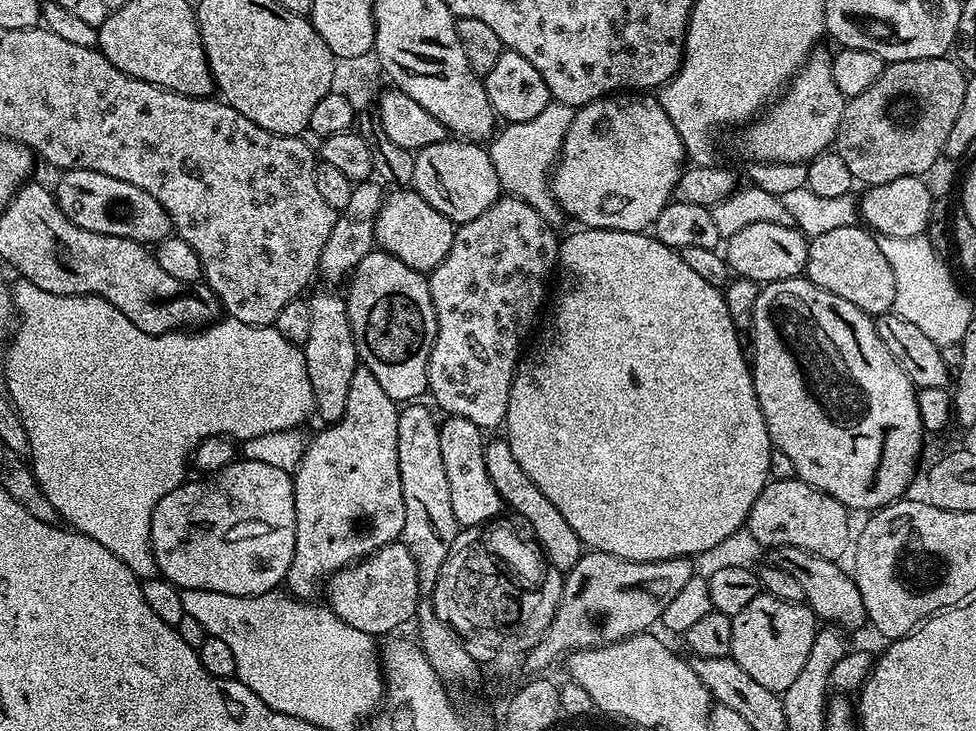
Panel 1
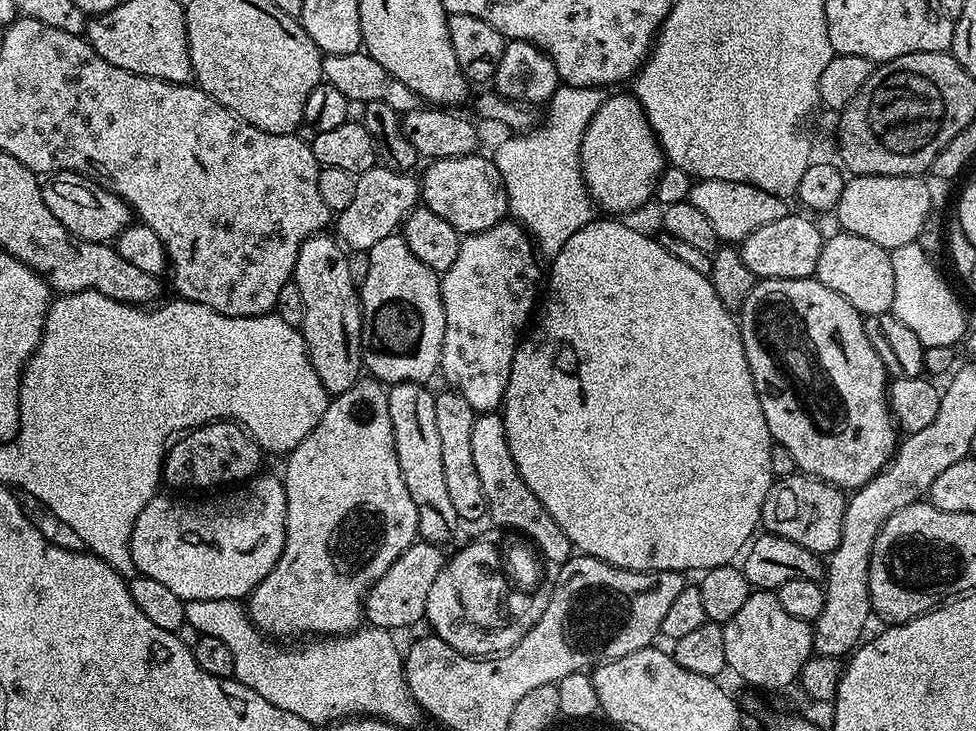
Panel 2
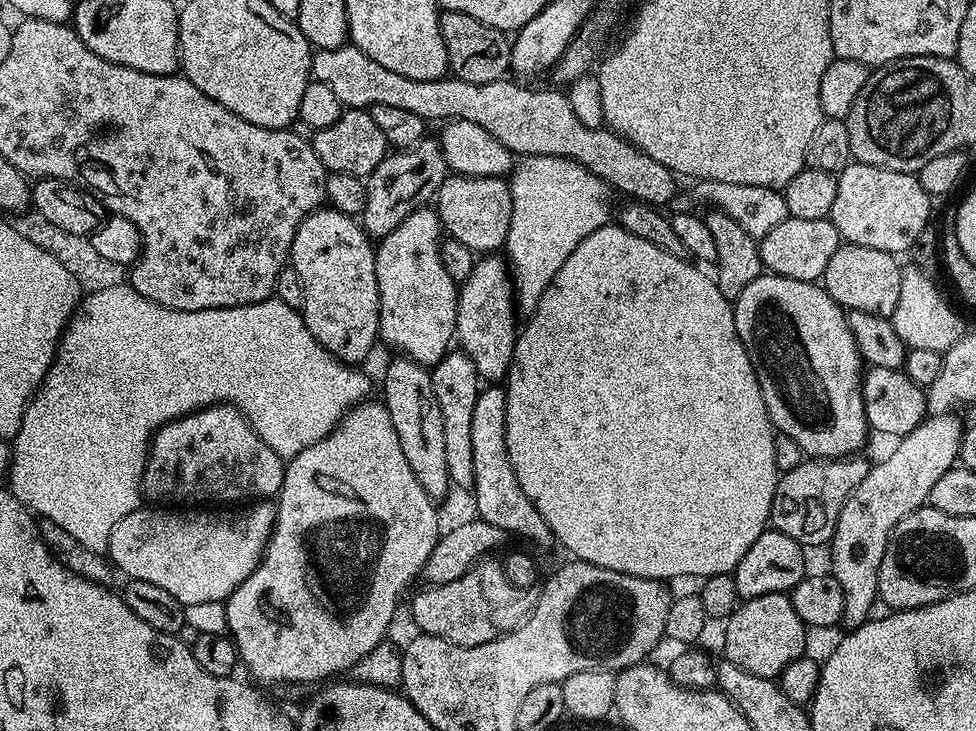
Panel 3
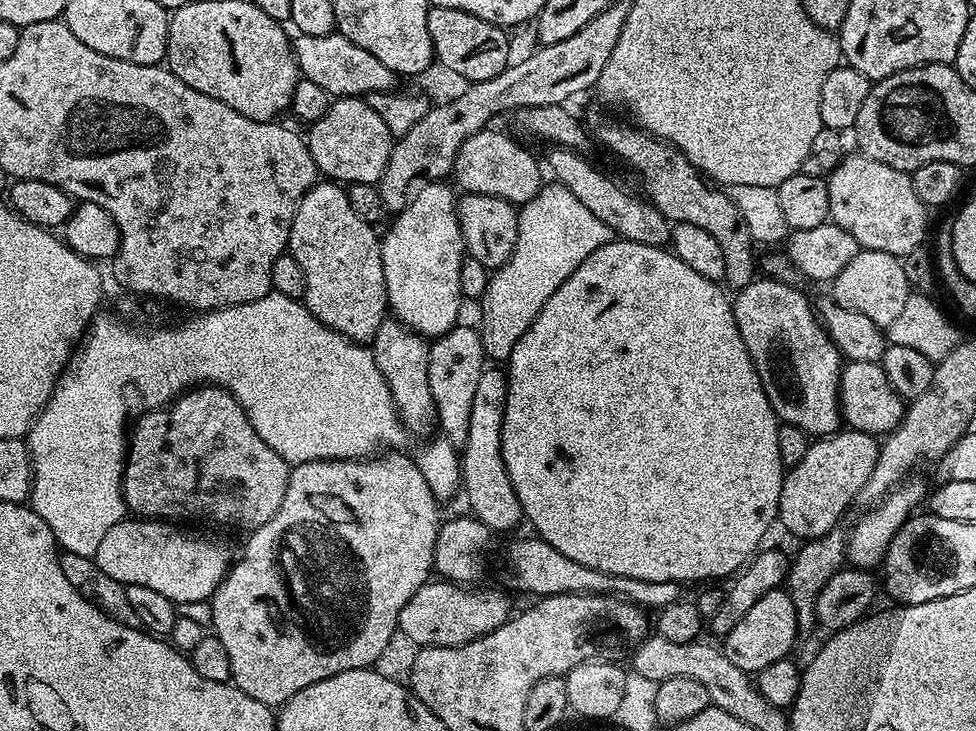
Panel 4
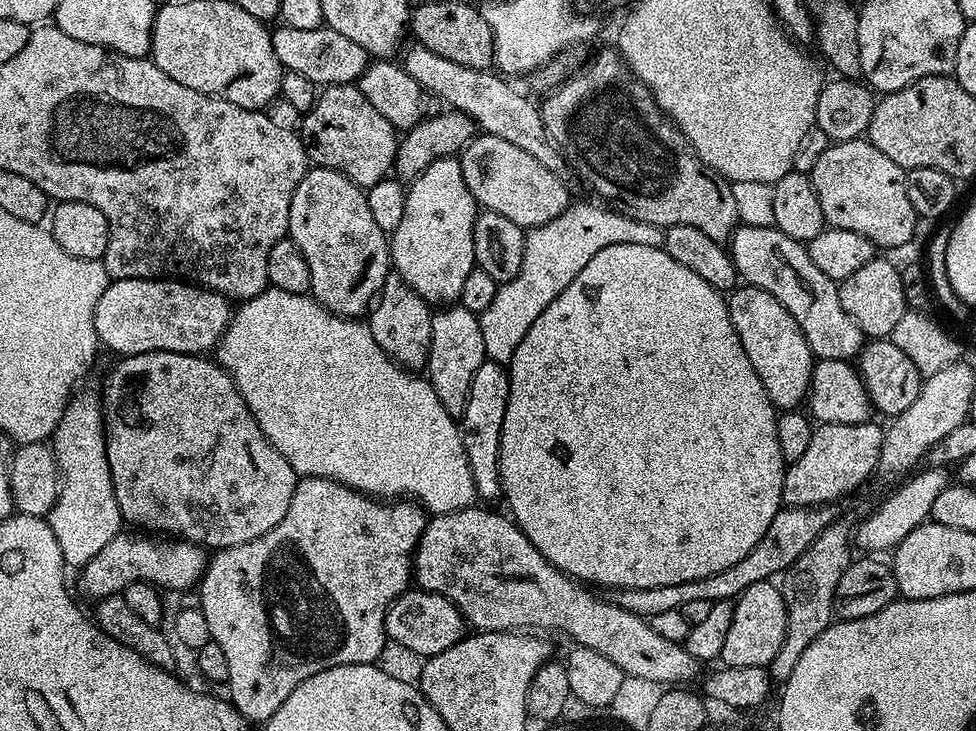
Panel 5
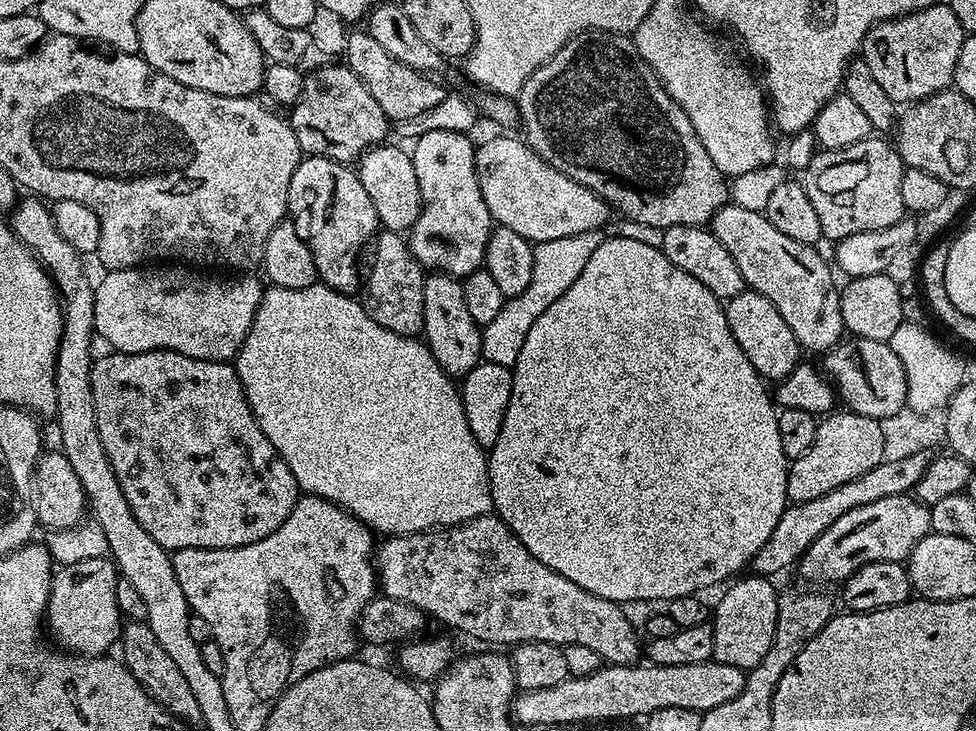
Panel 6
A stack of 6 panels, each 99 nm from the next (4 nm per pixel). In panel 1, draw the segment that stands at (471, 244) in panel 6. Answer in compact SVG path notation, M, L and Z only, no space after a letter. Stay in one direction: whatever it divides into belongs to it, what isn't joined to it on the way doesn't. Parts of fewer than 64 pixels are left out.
M373 250L358 262L347 281L346 303L350 330L354 334L356 355L359 363L378 378L382 390L390 394L390 398L397 402L416 402L420 395L428 392L428 363L432 347L436 341L436 311L430 298L428 276L425 273L406 266L394 254Z

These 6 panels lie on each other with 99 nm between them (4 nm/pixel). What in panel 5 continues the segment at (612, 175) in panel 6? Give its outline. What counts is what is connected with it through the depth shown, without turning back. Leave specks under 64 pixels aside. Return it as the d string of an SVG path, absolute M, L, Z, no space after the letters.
M615 47L604 48L601 52L596 52L587 57L584 63L576 69L575 72L569 75L568 79L563 84L551 89L547 93L548 101L545 104L539 105L540 113L542 114L542 122L546 126L546 134L552 136L553 142L557 148L560 149L560 153L564 156L564 160L568 163L569 169L573 173L577 172L598 195L599 199L603 201L605 205L611 206L613 209L619 210L623 215L629 216L631 220L641 220L647 224L656 224L659 228L667 228L670 223L670 217L668 212L684 212L682 216L682 222L686 226L695 226L696 229L702 230L702 234L706 234L709 238L714 238L714 242L718 242L722 245L727 245L731 241L733 232L736 231L740 224L738 218L738 209L734 202L734 190L732 189L730 181L724 176L719 176L715 170L706 162L702 162L702 158L698 158L698 154L690 146L690 142L680 132L675 124L669 120L664 111L656 105L656 99L652 96L651 90L642 83L637 76L633 76L628 71L628 65L624 63L623 56Z

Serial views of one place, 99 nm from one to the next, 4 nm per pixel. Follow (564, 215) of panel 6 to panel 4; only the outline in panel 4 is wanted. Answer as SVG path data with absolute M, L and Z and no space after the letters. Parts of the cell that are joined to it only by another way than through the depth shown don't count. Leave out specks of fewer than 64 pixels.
M485 130L474 134L470 138L466 138L466 142L462 142L462 146L456 155L456 161L452 167L454 180L464 187L465 193L473 192L474 194L486 194L494 198L502 198L506 202L510 202L513 206L525 204L530 198L534 198L540 192L542 187L542 179L540 180L540 168L542 172L542 164L535 160L522 145L516 140L511 140L504 132L492 132L493 130Z

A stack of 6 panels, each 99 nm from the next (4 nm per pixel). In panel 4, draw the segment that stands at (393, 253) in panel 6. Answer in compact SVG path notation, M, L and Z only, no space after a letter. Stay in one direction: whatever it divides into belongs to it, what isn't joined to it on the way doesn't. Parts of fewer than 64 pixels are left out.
M386 318L382 322L382 326L378 326L378 330L374 334L374 338L370 341L370 347L374 354L374 362L378 362L378 370L382 370L382 378L386 378L386 386L390 386L390 394L392 395L392 401L396 404L396 412L400 415L400 422L404 426L404 431L409 437L412 436L428 436L424 438L432 438L437 435L438 421L436 418L436 407L434 406L434 394L430 394L430 358L428 357L428 350L430 347L429 341L415 332L412 328L406 327L402 321L395 318Z

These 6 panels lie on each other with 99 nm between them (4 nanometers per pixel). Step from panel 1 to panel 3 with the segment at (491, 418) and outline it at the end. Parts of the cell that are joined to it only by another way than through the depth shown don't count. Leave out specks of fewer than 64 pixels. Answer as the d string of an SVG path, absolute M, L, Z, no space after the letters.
M500 254L481 255L456 293L455 335L459 351L465 352L470 362L474 362L476 375L481 381L500 382L507 377L518 335L516 316L516 293L505 257Z

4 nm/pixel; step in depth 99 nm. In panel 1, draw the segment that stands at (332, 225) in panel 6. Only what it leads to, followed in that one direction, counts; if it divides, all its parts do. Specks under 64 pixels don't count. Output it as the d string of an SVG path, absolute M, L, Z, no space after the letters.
M316 292L307 297L310 306L310 338L302 346L306 358L306 374L310 374L310 390L314 390L315 415L324 419L325 425L337 424L346 414L346 398L350 398L350 378L354 378L354 370L358 367L356 343L350 330L348 305L343 295L335 296L332 292Z

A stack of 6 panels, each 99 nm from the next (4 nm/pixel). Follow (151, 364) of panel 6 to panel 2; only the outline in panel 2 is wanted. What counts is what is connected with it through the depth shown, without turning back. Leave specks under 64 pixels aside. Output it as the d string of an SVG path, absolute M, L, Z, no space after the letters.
M215 420L213 424L204 424L203 426L201 426L201 428L193 428L191 432L183 433L183 435L181 435L179 439L177 439L175 443L173 443L171 447L169 447L164 458L164 474L162 480L163 483L167 485L167 487L169 484L169 486L172 487L169 489L172 490L180 490L176 488L216 488L219 486L219 484L232 484L228 486L240 486L245 482L251 480L253 476L257 475L257 473L261 471L260 456L262 457L262 449L260 445L257 444L256 441L253 440L252 437L244 431L241 425L231 420Z

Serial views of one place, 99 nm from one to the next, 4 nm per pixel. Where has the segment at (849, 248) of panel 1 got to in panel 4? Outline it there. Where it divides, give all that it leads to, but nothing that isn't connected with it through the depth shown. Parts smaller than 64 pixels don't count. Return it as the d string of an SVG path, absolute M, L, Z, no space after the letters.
M869 248L857 252L850 262L846 262L846 266L842 266L836 279L831 281L830 288L830 299L835 304L846 310L854 310L854 314L863 314L885 330L891 326L894 318L898 318L898 314L902 314L910 295L901 257Z

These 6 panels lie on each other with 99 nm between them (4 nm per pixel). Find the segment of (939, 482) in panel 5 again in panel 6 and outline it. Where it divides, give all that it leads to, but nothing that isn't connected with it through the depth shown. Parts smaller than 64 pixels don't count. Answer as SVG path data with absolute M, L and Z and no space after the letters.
M915 495L881 498L870 505L858 506L843 514L823 533L798 561L798 569L808 580L839 585L870 562L907 561L908 555L932 531L929 505L921 504Z

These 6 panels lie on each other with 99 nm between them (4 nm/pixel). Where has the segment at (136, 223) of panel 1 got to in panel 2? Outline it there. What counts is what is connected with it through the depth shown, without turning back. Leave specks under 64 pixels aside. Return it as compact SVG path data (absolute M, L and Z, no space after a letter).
M58 172L49 175L42 184L42 198L50 214L54 214L54 218L58 218L58 222L62 222L62 226L66 226L72 236L95 244L115 241L134 220L133 209L117 192L97 182L93 177L79 172Z

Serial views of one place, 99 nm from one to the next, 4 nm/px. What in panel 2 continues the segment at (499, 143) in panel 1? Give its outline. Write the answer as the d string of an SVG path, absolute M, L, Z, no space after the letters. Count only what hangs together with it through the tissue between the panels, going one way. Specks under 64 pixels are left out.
M561 83L546 105L548 117L523 134L509 135L512 137L502 141L494 153L498 174L506 186L511 219L528 231L545 257L556 256L567 240L594 218L594 201L580 169L580 147L590 118L605 99L604 88Z

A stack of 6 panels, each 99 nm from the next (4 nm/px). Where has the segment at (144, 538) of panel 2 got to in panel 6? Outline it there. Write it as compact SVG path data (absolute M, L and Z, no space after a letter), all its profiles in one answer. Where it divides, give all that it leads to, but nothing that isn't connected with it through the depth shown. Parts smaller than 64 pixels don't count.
M99 556L83 562L63 565L53 575L52 590L46 609L46 628L52 631L61 649L81 656L103 656L104 616L116 616L118 569L111 559Z

